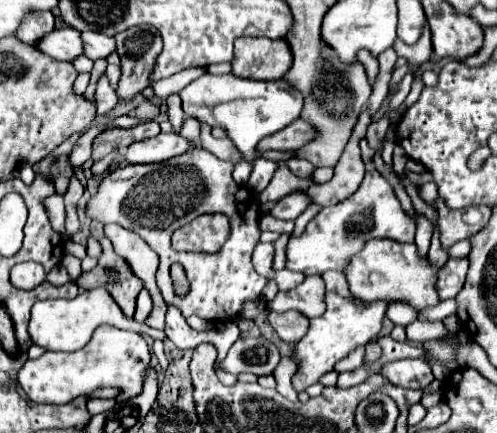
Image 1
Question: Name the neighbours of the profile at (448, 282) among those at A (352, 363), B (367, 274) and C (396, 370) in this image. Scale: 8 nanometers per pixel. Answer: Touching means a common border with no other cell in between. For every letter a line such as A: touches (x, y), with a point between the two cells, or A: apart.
A: apart
B: touches (435, 285)
C: apart

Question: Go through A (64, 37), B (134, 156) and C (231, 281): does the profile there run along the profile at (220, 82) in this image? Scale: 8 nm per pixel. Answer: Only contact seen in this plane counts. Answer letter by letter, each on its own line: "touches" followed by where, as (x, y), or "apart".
A: apart
B: apart
C: touches (234, 179)

